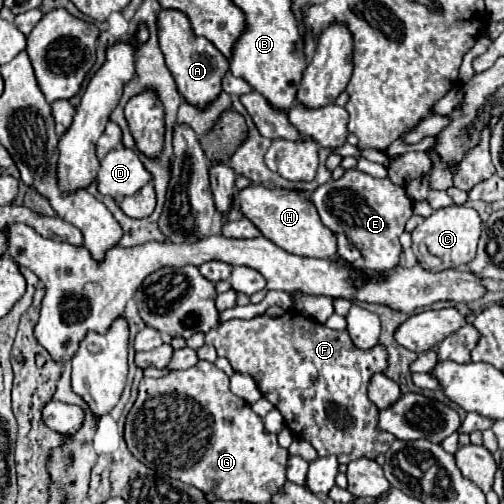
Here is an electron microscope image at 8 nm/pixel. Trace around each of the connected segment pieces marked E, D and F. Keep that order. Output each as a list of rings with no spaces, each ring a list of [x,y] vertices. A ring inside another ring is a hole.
[[[348,168],[342,178],[318,186],[310,202],[316,206],[324,226],[336,234],[344,234],[360,250],[366,268],[378,272],[396,268],[402,254],[398,238],[404,232],[406,220],[412,216],[412,200],[402,186],[394,186],[388,178],[374,178],[356,168]]]
[[[114,148],[108,152],[96,172],[98,192],[112,196],[116,202],[136,194],[146,182],[150,182],[150,174],[130,148]]]
[[[286,312],[280,318],[262,314],[250,320],[224,322],[206,334],[206,344],[212,344],[218,356],[228,358],[236,372],[252,376],[262,396],[280,410],[292,434],[296,438],[308,440],[316,448],[318,456],[334,454],[340,464],[348,464],[360,456],[376,458],[378,454],[384,454],[394,442],[392,434],[376,428],[378,408],[368,400],[366,394],[370,376],[386,368],[386,352],[382,346],[376,346],[368,352],[358,350],[348,338],[346,330],[336,332],[302,314],[294,316],[292,312]]]

